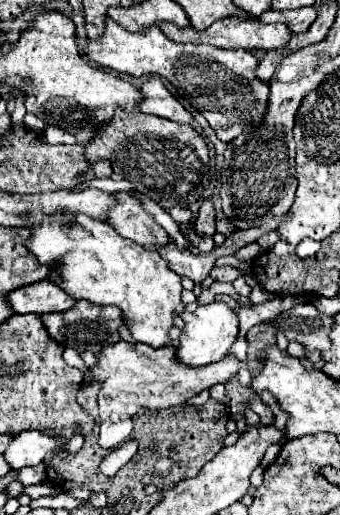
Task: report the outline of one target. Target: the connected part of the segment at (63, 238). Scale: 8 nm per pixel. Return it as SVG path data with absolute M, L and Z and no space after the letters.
M53 214L29 228L31 236L27 238L25 246L33 252L39 264L47 264L51 268L51 282L59 284L71 298L75 300L89 300L95 304L115 304L121 308L123 318L129 324L129 330L137 342L149 344L153 348L161 348L169 342L169 328L173 326L175 308L181 302L181 278L167 268L167 262L159 256L159 252L147 252L141 244L119 236L107 222L91 220L89 216L75 216L75 224L63 224L63 216Z

